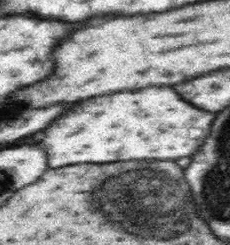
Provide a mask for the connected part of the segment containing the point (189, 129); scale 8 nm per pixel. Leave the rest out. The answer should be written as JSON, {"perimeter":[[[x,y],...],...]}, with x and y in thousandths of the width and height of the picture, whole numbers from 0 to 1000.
{"perimeter":[[[635,359],[617,376],[513,376],[478,400],[417,392],[365,416],[322,424],[304,449],[270,457],[235,498],[209,506],[209,522],[183,531],[174,571],[157,596],[174,596],[200,629],[200,678],[209,686],[270,686],[304,669],[461,669],[461,661],[522,661],[522,653],[765,653],[826,637],[861,588],[904,555],[922,465],[861,457],[861,441],[835,441],[809,424],[748,359]]]}

